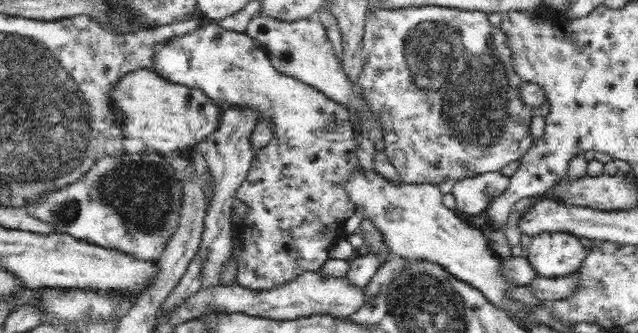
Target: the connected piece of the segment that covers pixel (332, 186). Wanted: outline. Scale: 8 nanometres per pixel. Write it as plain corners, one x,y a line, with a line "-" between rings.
210,23
209,25
199,25
196,29
190,29
188,33
171,37
164,41
158,41
152,45
152,61
155,71
163,78
180,85
187,85
191,88
203,89
203,92
213,99
222,108
228,108
232,105
249,105
250,107
257,107
261,111
261,117
271,117
275,123
275,134
272,141
267,145
265,150
257,151
251,162
249,173
246,180
235,190
235,200
237,204
244,204
246,206
246,213
242,215
241,222
244,225
244,241
242,245
242,253
239,256
239,270
238,281
244,287
252,289
253,291
268,290
278,287
285,282
292,281
298,275
304,272
320,272
326,260
329,258
330,246
338,238
345,236
344,226
345,221
352,215
355,215
354,204
349,201
344,192
344,189
339,185
349,174
360,167
357,161
357,156
354,147
354,128
350,122
350,116
346,112
343,104
335,102
324,94
320,94
318,90
304,81
300,81
295,77
287,76
283,73
278,73
274,70
270,59
266,52
262,50
262,46
258,42
253,42
253,39
248,37
244,32
230,31
218,24

